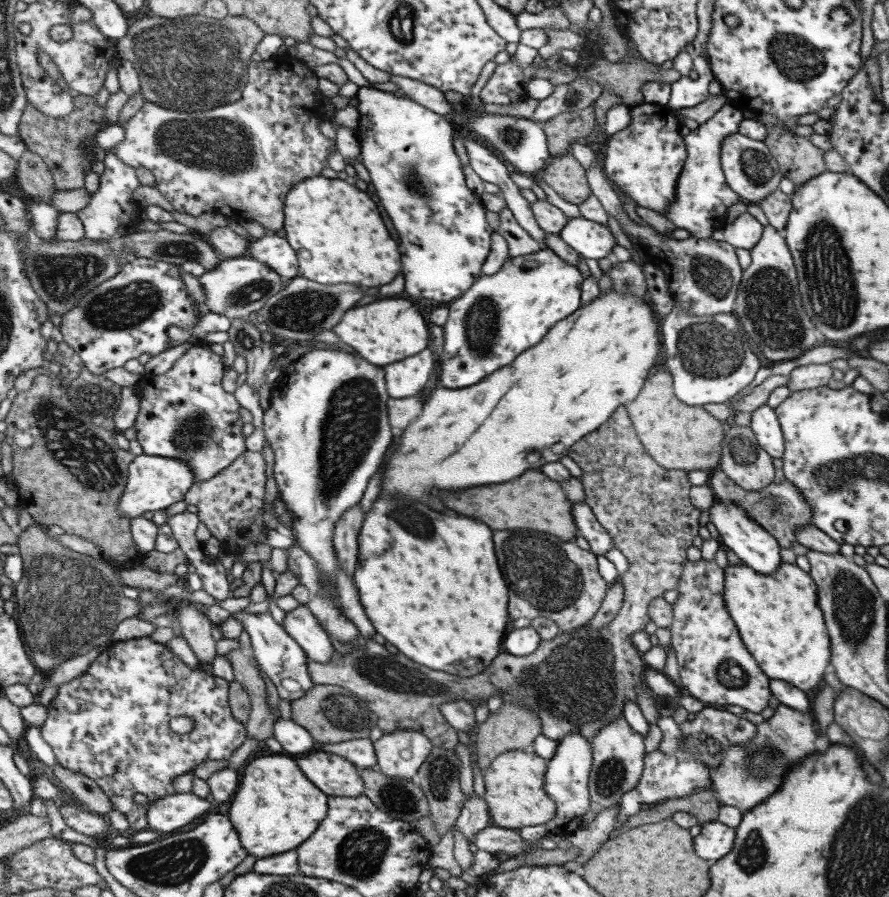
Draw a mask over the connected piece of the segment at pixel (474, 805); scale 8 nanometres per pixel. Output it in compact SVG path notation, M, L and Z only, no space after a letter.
M474 791L470 792L470 797L464 795L463 806L454 824L466 838L466 841L471 842L472 836L489 824L486 802Z

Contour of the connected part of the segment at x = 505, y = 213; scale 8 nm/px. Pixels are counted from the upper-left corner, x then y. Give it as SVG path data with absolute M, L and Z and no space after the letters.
M507 207L502 208L498 212L498 216L499 226L497 229L493 230L493 232L499 233L507 243L509 257L533 254L540 249L540 244L517 225L515 218Z

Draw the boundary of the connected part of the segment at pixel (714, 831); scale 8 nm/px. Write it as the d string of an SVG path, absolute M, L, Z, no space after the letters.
M716 820L700 825L699 834L693 838L693 850L703 860L717 861L725 856L733 846L734 828L725 826Z

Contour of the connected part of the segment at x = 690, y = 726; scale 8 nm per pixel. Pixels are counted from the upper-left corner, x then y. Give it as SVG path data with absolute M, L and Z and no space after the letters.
M706 705L694 714L693 720L678 724L680 736L687 741L693 741L690 733L702 733L713 736L718 742L718 749L732 744L744 744L754 737L756 726L751 721L735 715L730 708L718 708Z

